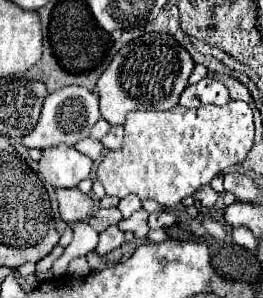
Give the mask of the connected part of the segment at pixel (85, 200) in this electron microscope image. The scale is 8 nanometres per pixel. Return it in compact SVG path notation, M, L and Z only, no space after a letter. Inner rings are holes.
M57 189L57 201L59 201L59 215L61 219L71 225L77 221L83 221L95 213L95 203L89 195L75 189Z

